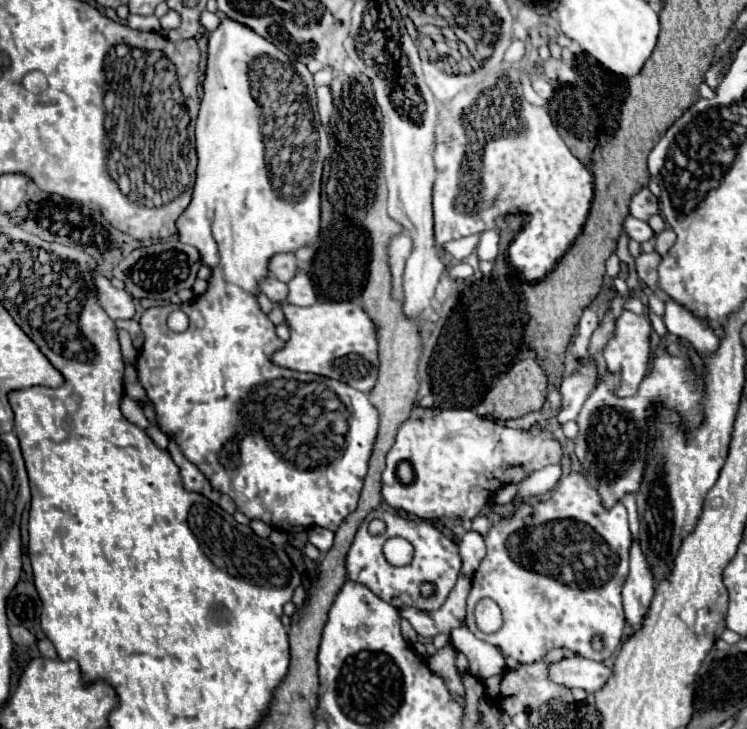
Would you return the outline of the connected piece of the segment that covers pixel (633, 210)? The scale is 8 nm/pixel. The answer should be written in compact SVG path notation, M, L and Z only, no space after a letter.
M644 187L638 193L634 193L630 201L630 215L640 221L648 221L654 213L658 213L658 199L650 193L650 189Z

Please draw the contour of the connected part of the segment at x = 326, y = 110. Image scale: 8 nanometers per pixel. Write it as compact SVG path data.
M316 87L316 95L318 95L320 119L322 119L324 125L328 125L328 119L332 115L332 95L330 95L330 87Z

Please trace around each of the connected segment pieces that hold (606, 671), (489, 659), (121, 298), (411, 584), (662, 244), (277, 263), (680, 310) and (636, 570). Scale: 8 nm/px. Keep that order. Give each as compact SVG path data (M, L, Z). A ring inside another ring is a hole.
M562 659L548 665L550 681L566 687L580 687L590 693L602 689L610 673L610 667L590 659Z
M468 627L454 629L450 635L450 643L456 651L466 655L466 659L470 661L470 673L478 681L500 675L504 671L504 655L500 653L500 649L476 639L468 631Z
M94 269L94 287L96 287L98 303L108 313L110 319L114 319L114 321L132 319L132 315L134 315L132 297L128 297L126 291L112 287L112 283L96 269Z
M376 509L360 525L356 539L354 539L354 543L348 551L348 557L346 557L346 569L348 569L348 577L352 581L366 585L380 599L384 599L386 603L390 603L398 609L416 607L420 611L436 611L438 607L442 607L448 593L456 585L456 579L458 579L458 545L450 537L446 537L440 529L436 529L430 521L414 521L414 519L406 519L404 515L398 515L394 511ZM376 517L386 523L386 531L382 537L372 537L366 529L366 525ZM388 537L404 537L414 545L414 559L410 565L394 567L386 561L386 557L382 555L382 539L388 539ZM422 581L432 581L436 585L434 597L424 599L420 595L418 587Z
M664 229L662 233L658 233L658 235L656 235L656 251L658 251L660 255L666 255L668 249L672 247L674 239L676 239L676 235L674 235L672 229Z
M278 253L278 255L270 257L268 269L276 279L288 283L298 269L298 259L294 257L294 253Z
M674 299L666 301L666 311L662 319L672 335L690 341L700 353L710 353L718 347L718 337L714 335L714 331L710 327L704 327L692 311L686 311L686 307L674 303Z
M634 539L630 547L630 573L622 589L624 613L632 629L640 627L652 595L654 595L654 577L650 575L650 565L642 555L640 541Z

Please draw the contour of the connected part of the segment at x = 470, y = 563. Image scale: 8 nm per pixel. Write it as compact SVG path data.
M466 531L464 537L460 539L460 557L462 557L460 573L466 579L472 579L476 567L484 559L484 555L486 555L484 537L480 533L476 533L476 531Z

